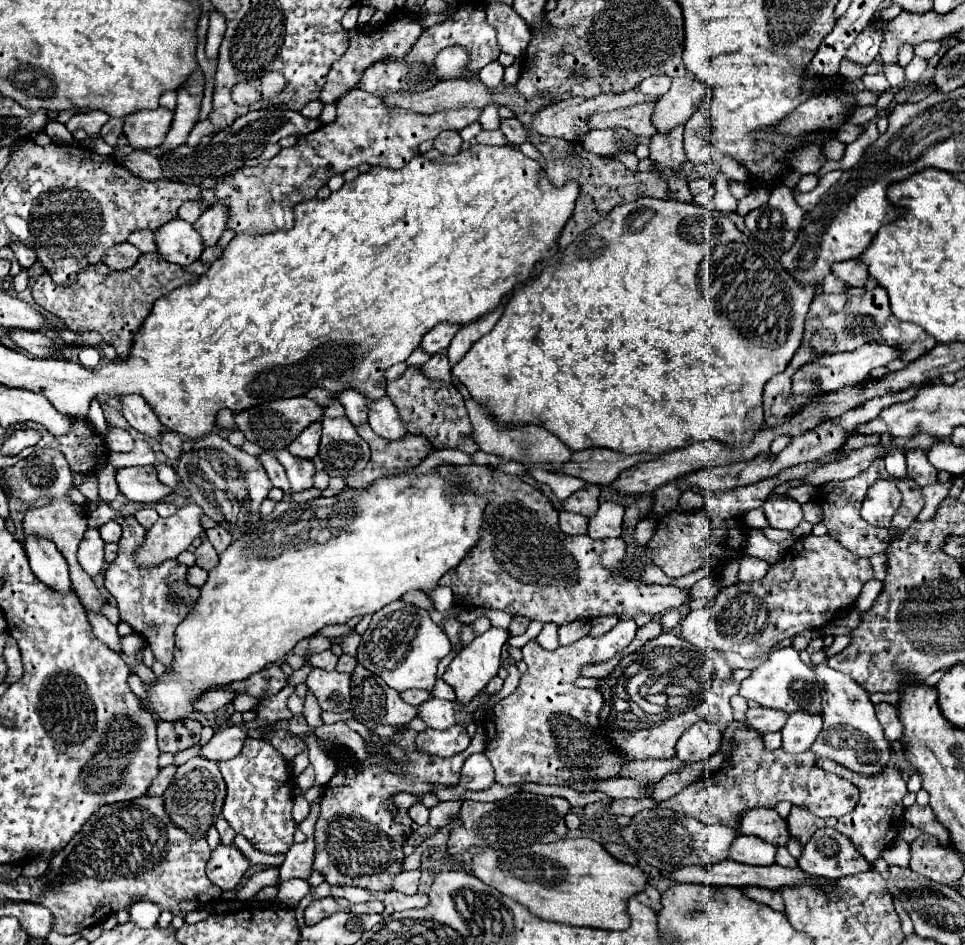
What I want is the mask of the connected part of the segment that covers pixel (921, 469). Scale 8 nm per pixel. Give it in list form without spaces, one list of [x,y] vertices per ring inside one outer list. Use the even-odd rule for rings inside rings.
[[[909,450],[909,452],[905,452],[905,456],[907,456],[907,474],[909,474],[909,478],[913,478],[921,486],[937,482],[937,470],[929,464],[925,452]]]

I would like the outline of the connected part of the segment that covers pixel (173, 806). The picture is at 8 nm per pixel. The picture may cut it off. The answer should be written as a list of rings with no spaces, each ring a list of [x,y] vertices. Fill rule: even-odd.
[[[195,756],[177,768],[169,788],[163,794],[163,802],[165,802],[165,810],[171,818],[171,822],[177,828],[187,830],[191,836],[201,836],[217,822],[217,818],[221,818],[221,808],[223,808],[225,796],[227,796],[225,780],[221,776],[217,764],[211,760],[205,760],[201,756]]]

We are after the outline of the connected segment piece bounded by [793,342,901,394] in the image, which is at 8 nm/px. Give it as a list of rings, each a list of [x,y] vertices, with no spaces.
[[[879,342],[863,344],[863,346],[859,346],[859,348],[851,350],[851,352],[839,352],[839,354],[823,356],[817,362],[801,368],[797,372],[797,376],[793,376],[793,392],[803,394],[803,392],[813,390],[813,388],[819,388],[823,392],[835,392],[835,390],[841,390],[845,386],[859,384],[861,380],[865,380],[871,374],[871,370],[887,366],[891,360],[895,360],[899,356],[901,356],[899,348],[893,348],[889,344],[879,344]]]

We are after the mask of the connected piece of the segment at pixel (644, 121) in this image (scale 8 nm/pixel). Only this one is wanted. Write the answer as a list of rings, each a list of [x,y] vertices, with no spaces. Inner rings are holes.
[[[637,104],[623,110],[611,110],[589,116],[587,124],[591,130],[607,130],[607,128],[627,128],[635,136],[651,138],[657,130],[651,124],[655,104]]]

